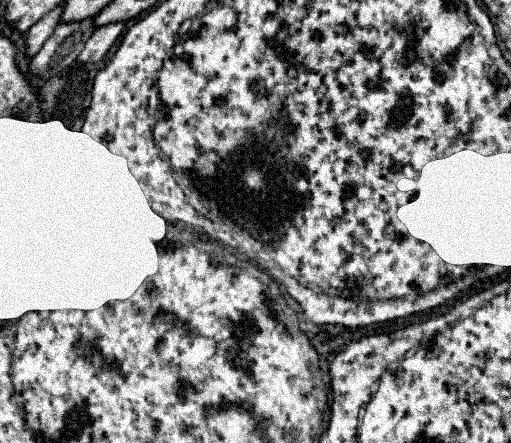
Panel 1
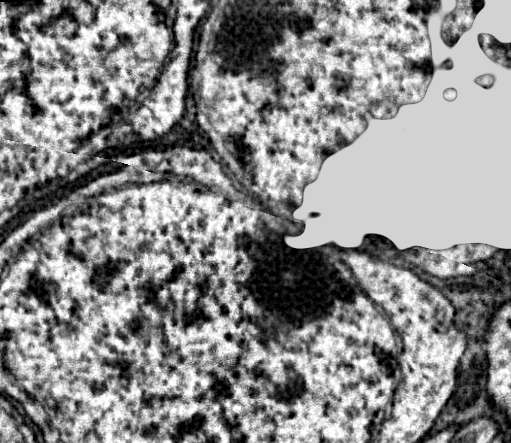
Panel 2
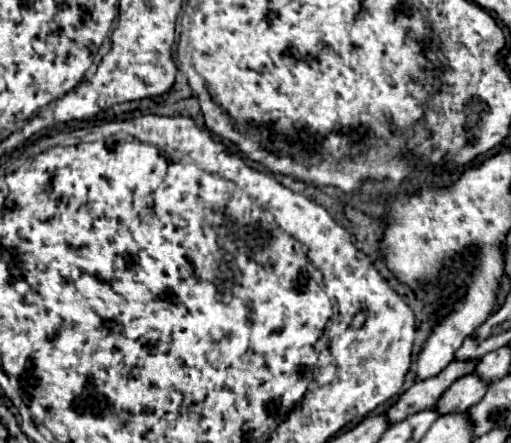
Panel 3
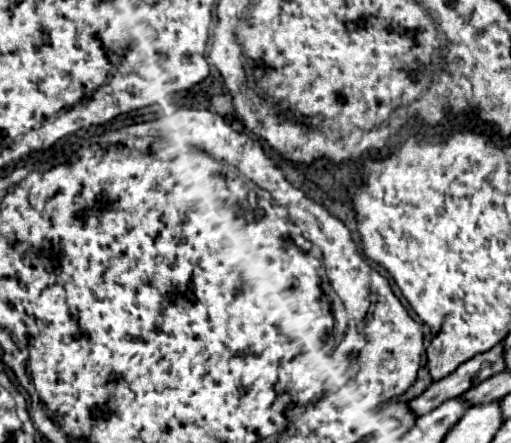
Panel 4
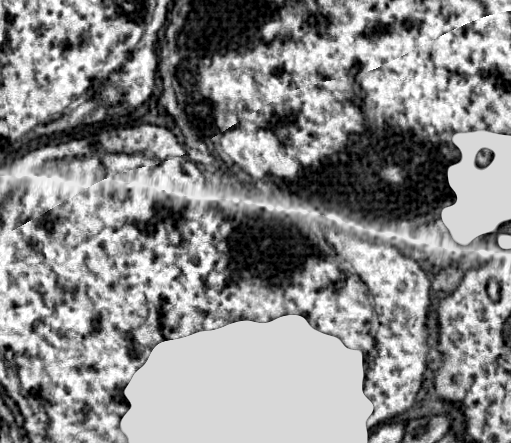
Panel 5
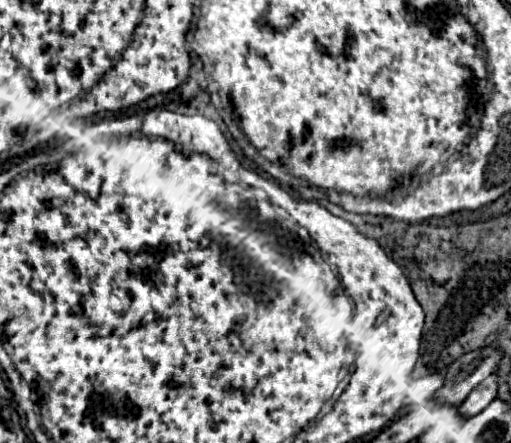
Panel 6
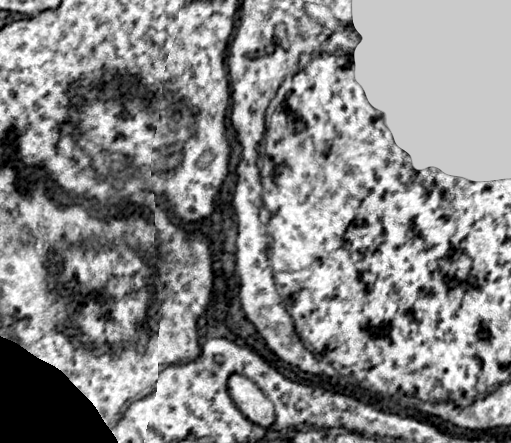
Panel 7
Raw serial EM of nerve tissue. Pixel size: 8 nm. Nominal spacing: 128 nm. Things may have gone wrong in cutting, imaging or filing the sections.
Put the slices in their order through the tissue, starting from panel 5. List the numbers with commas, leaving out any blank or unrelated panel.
5, 2, 1, 6, 3, 4, 7

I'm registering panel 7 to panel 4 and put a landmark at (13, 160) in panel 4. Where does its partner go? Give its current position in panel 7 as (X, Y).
(421, 423)

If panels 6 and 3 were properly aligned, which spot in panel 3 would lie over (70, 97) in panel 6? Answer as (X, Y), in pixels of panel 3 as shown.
(50, 103)

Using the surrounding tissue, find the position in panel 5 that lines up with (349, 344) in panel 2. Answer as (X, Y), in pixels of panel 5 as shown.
(326, 313)

